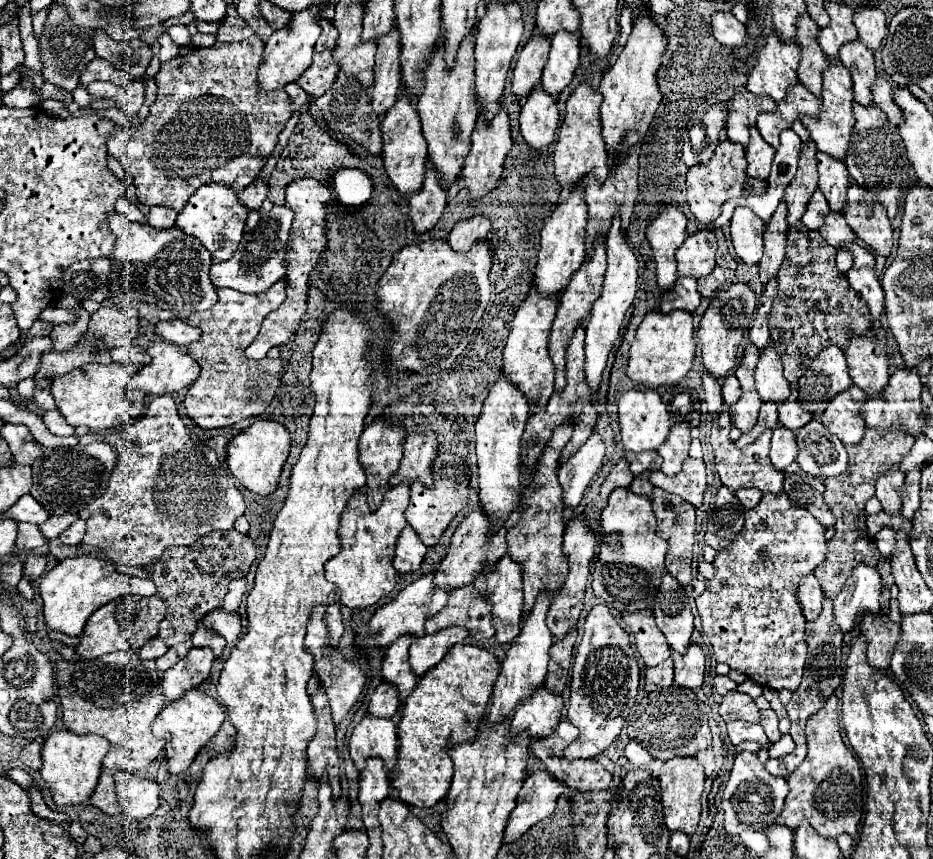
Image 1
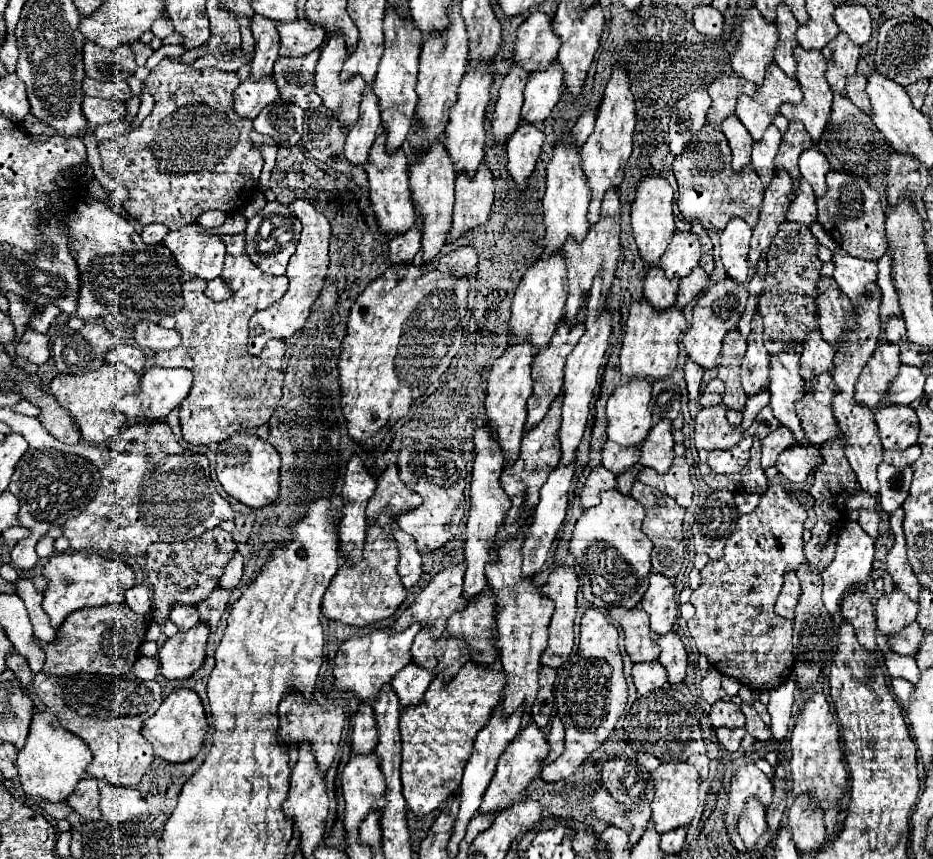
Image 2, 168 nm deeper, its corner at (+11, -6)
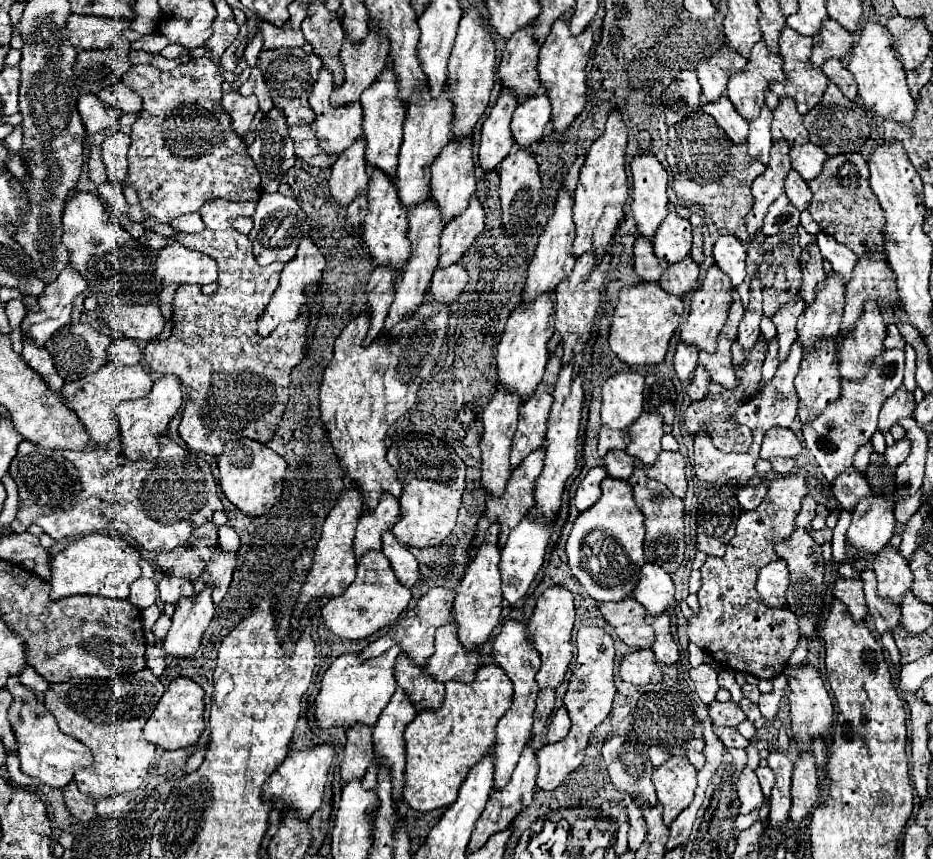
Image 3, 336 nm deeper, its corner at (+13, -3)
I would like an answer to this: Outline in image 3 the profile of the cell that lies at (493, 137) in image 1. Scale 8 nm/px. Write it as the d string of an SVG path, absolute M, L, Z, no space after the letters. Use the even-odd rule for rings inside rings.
M473 195L469 199L467 209L455 219L451 219L441 233L439 265L447 267L457 263L463 257L463 253L471 247L473 239L483 231L483 227L485 227L485 211L477 195Z

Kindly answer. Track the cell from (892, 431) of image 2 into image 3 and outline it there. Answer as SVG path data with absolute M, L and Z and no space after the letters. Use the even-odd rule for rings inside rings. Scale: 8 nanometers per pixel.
M901 387L899 391L895 391L895 395L891 395L891 399L887 399L887 403L883 403L879 413L879 431L887 433L901 419L913 417L915 407L917 403L913 399L913 393Z

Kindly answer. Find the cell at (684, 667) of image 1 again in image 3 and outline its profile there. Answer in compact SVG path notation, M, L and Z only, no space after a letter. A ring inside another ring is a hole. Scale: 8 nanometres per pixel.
M663 613L659 617L645 617L647 623L651 623L653 631L655 631L655 643L653 643L653 653L657 663L665 663L665 665L675 665L679 659L679 649L677 643L673 641L671 635L671 625L669 625L669 615Z

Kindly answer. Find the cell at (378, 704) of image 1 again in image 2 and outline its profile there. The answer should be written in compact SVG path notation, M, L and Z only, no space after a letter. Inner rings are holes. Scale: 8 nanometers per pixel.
M361 704L353 724L353 754L371 754L377 746L377 722L369 704Z

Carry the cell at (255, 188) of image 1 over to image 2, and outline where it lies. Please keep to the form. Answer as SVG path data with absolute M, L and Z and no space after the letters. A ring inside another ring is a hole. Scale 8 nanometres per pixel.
M203 212L197 218L197 224L201 224L203 228L219 228L225 222L225 216L221 216L221 212Z

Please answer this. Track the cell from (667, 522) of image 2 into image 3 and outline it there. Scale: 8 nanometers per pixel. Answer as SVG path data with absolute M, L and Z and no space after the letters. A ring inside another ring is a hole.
M635 469L633 475L629 477L629 485L633 487L633 497L637 507L643 511L645 515L645 527L647 527L647 535L645 535L645 559L663 567L669 575L677 571L677 567L683 561L685 555L685 535L683 535L683 501L675 495L671 495L671 491L659 483L659 481L651 481L643 471Z

